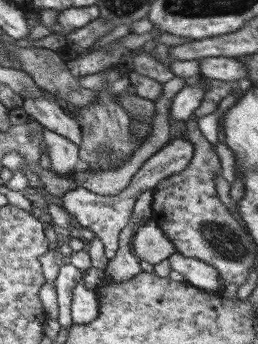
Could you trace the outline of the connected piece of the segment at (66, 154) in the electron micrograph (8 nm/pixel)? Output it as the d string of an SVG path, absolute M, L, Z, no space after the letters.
M43 128L41 139L46 143L50 170L58 177L70 175L79 166L78 150L71 141Z

